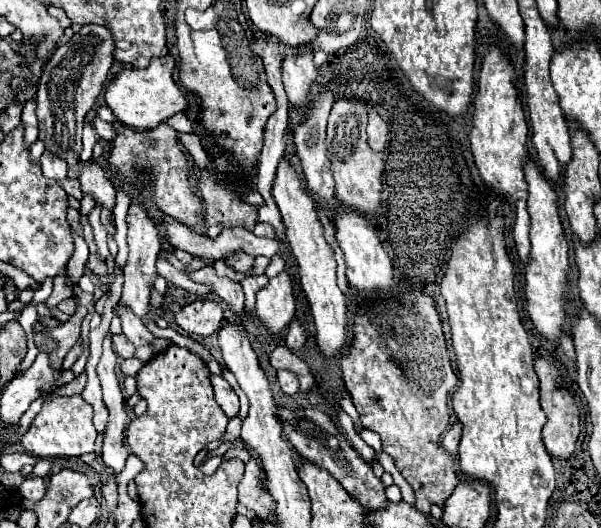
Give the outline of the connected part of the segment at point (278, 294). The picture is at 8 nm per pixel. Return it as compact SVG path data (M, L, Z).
M283 271L257 293L257 317L271 333L283 333L297 309L293 277Z

